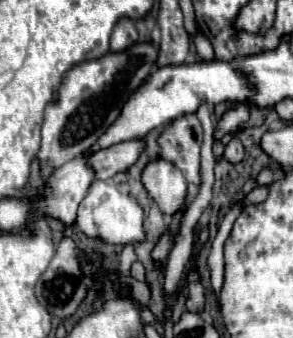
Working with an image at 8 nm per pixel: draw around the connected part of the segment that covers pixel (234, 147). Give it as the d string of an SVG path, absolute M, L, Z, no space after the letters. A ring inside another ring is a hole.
M233 137L233 139L227 143L223 157L225 157L229 163L239 163L239 161L243 161L245 151L243 151L243 145L241 145L239 137Z

